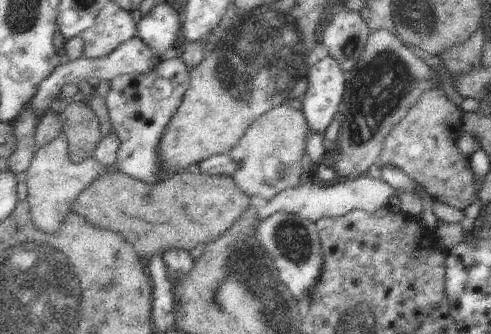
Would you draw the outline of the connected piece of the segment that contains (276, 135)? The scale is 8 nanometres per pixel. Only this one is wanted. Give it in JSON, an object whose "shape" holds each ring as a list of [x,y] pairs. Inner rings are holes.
{"shape":[[[282,104],[265,112],[258,120],[254,121],[246,134],[228,152],[232,160],[238,164],[238,170],[235,173],[236,186],[246,196],[251,196],[257,202],[272,200],[282,190],[296,187],[300,176],[307,177],[302,168],[302,157],[307,153],[308,132],[310,132],[310,126],[308,126],[306,117],[301,110],[297,110],[288,104]]]}

